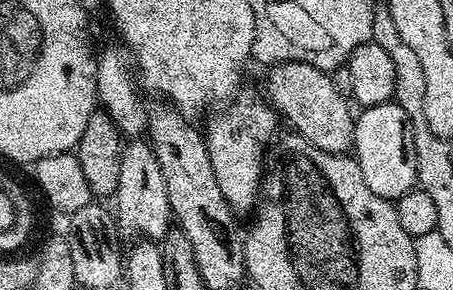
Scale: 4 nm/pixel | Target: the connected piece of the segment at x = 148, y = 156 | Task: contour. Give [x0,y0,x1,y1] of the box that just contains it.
[114,140,173,239]

